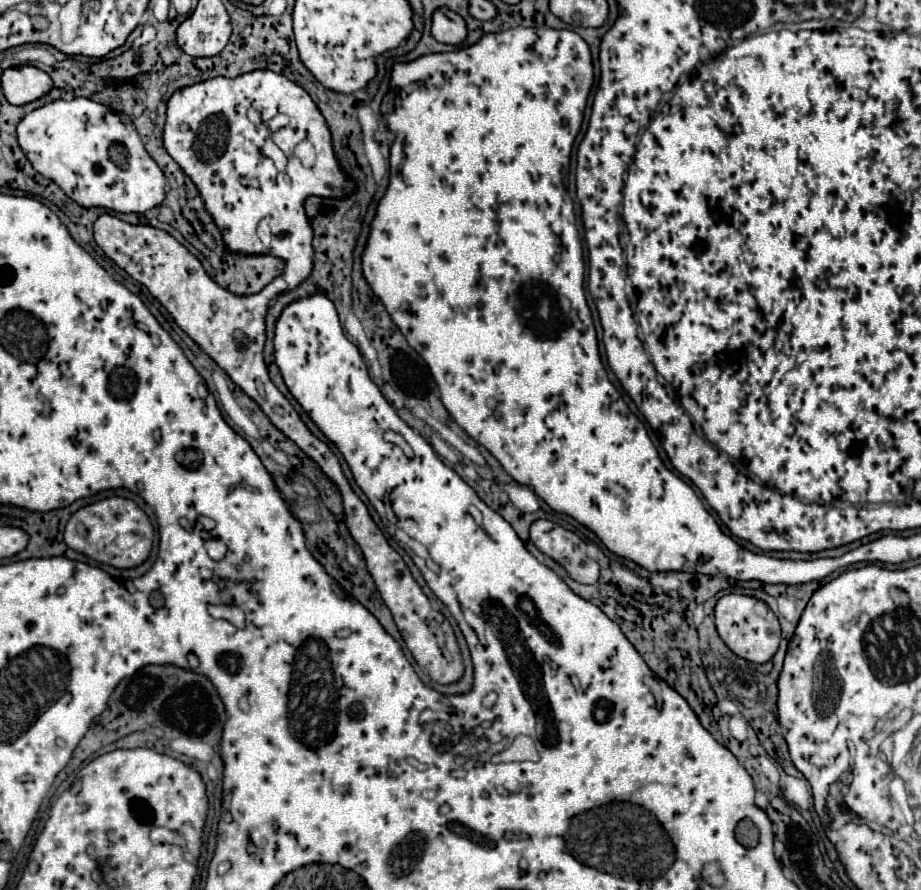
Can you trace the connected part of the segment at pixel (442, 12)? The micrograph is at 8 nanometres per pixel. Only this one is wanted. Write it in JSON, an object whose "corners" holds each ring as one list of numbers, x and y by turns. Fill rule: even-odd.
{"corners":[[439,8,433,14,433,38,443,44,461,44,467,38,465,20,447,8]]}

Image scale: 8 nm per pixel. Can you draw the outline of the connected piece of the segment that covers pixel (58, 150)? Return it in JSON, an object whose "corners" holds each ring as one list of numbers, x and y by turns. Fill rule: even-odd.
{"corners":[[89,98,55,100,29,112,17,126,19,146,45,178,53,180,71,200,85,208,101,206,115,212,147,212,165,200,165,174,143,148,143,142,129,116,115,112]]}

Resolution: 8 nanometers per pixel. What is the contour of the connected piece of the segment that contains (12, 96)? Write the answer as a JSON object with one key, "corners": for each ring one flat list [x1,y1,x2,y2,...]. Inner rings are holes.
{"corners":[[23,64,17,68,7,68,3,72,1,86,3,86,5,98,11,104,23,106,23,104,29,104,29,102,45,96,53,88,53,82,51,82,49,74,45,74,43,70]]}

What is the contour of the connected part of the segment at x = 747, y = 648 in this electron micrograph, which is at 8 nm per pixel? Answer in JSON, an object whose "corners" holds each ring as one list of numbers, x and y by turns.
{"corners":[[725,594,719,598,715,606,715,626,721,636,721,640,741,658,749,662,763,664,773,658,773,654,779,648,779,638,781,638,781,626,777,616,767,610,765,616,761,616,757,610,757,600,751,596,741,596,741,594]]}

